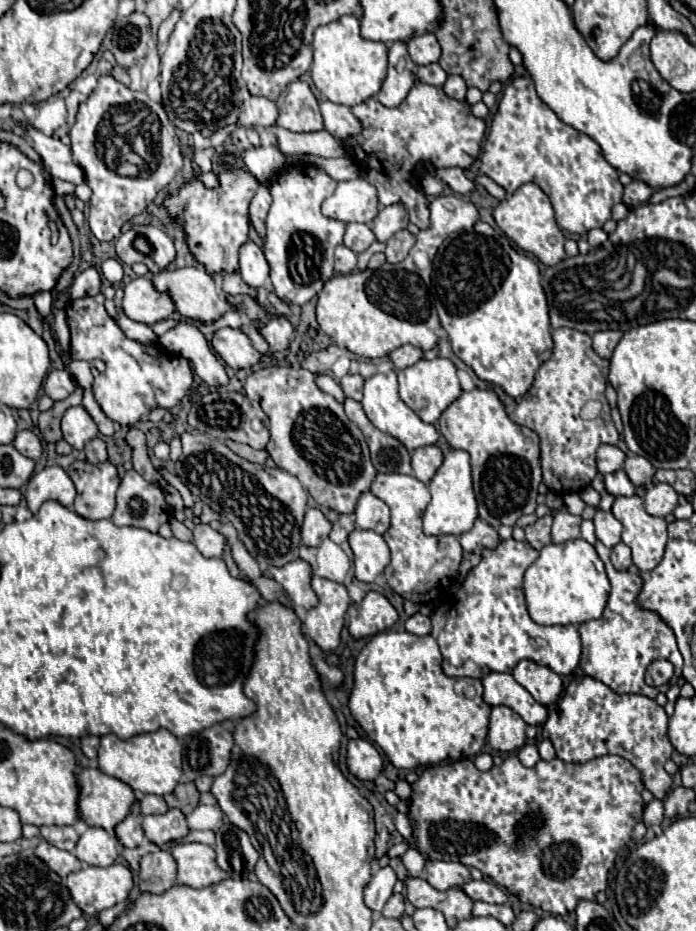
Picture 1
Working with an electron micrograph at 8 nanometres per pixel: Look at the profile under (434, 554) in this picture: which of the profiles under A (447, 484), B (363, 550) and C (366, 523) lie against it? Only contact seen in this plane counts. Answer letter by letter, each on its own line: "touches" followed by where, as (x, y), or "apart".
A: touches (422, 520)
B: touches (390, 555)
C: touches (387, 506)

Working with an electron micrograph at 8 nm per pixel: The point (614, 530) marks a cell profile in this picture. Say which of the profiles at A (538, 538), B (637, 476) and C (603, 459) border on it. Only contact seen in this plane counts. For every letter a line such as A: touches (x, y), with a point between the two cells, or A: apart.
A: apart
B: apart
C: apart

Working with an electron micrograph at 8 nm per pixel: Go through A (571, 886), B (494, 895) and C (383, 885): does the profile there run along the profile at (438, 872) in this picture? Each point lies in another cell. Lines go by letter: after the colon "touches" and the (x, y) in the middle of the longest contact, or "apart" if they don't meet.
A: touches (449, 861)
B: touches (465, 883)
C: apart

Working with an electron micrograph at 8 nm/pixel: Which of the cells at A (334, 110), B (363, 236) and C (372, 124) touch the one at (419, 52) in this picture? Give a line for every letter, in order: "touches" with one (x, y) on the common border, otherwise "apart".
A: apart
B: apart
C: apart

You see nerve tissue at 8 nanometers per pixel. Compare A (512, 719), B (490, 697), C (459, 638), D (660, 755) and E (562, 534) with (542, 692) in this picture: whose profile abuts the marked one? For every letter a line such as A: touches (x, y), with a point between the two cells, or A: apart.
A: apart
B: touches (528, 692)
C: touches (538, 664)
D: touches (558, 698)
E: apart

